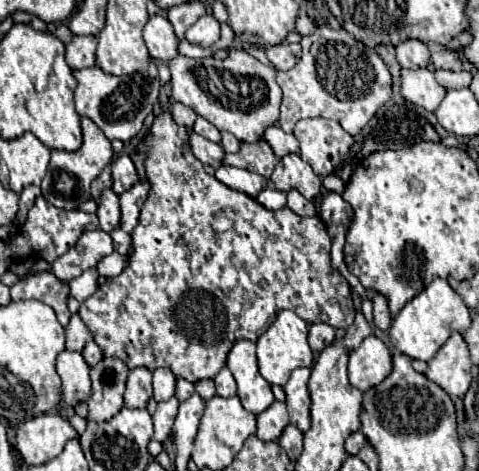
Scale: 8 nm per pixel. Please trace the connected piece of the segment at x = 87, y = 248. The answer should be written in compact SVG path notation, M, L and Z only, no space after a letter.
M88 230L80 236L78 244L70 248L66 254L62 254L56 262L50 264L50 272L64 284L70 284L70 280L78 278L84 270L96 266L96 262L110 254L112 238L104 230Z

